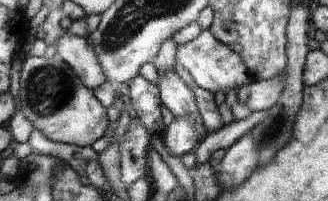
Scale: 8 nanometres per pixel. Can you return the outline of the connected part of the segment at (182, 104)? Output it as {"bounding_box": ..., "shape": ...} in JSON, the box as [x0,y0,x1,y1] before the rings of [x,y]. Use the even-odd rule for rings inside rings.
{"bounding_box":[158,69,199,119],"shape":[[[158,69],[158,78],[159,96],[164,107],[167,107],[175,118],[198,119],[199,111],[194,96],[178,74],[174,70]]]}

